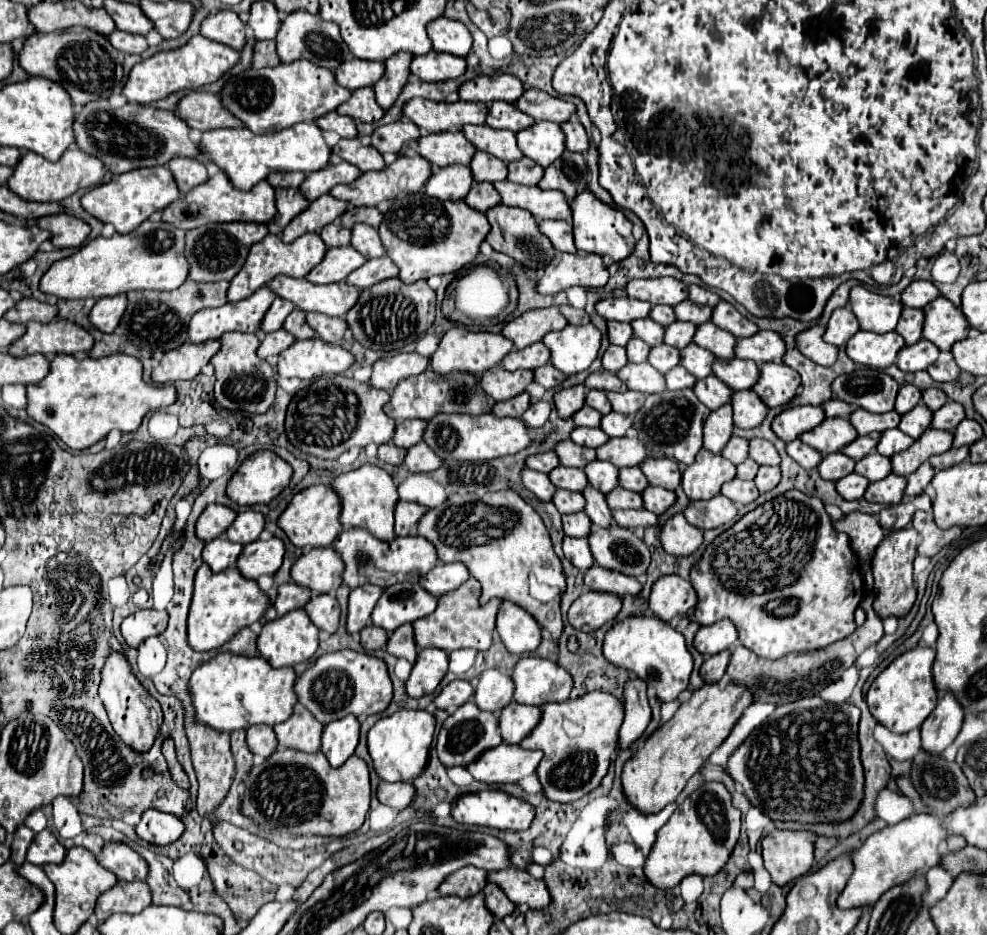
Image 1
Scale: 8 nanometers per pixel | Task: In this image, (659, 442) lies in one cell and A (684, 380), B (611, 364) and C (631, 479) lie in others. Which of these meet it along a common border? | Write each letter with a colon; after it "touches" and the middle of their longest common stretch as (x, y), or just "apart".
A: touches (679, 389)
B: apart
C: apart

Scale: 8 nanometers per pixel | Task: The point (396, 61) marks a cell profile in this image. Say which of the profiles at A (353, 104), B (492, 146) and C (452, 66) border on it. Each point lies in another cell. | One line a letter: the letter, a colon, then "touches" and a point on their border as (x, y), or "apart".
A: touches (376, 100)
B: apart
C: touches (409, 64)

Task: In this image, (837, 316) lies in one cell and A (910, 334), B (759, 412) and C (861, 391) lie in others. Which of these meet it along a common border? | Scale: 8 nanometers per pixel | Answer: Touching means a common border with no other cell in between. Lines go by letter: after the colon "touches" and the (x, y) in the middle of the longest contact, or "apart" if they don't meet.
A: apart
B: apart
C: apart

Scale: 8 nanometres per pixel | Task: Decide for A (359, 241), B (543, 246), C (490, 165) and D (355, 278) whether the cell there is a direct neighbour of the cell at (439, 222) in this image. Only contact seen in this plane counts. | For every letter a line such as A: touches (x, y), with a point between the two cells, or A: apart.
A: touches (381, 241)
B: touches (489, 225)
C: apart
D: touches (393, 263)

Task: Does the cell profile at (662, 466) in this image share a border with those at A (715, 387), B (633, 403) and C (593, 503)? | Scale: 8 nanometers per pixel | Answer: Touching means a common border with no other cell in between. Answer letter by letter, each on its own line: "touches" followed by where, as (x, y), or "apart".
A: apart
B: apart
C: apart

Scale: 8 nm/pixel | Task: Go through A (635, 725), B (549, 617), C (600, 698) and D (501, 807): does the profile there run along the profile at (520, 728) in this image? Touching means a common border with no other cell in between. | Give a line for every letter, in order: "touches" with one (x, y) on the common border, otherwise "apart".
A: apart
B: apart
C: touches (534, 727)
D: apart

